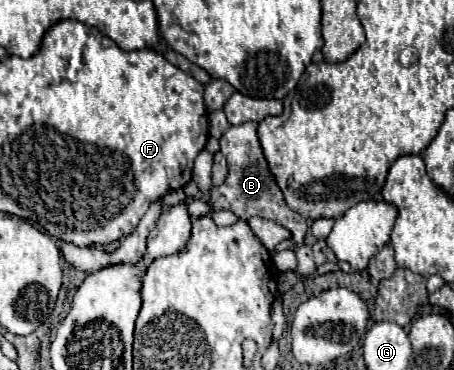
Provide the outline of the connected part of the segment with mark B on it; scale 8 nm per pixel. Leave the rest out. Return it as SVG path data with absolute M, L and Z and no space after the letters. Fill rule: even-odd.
M244 122L240 126L230 126L230 130L224 132L224 136L220 138L220 152L228 160L228 176L222 186L210 188L210 206L214 212L232 210L236 216L244 220L250 220L252 216L274 220L292 232L290 246L296 246L304 240L304 234L308 230L306 220L298 212L288 208L288 204L284 202L284 194L276 184L274 176L270 174L262 146L258 142L256 128L258 128L256 122Z

